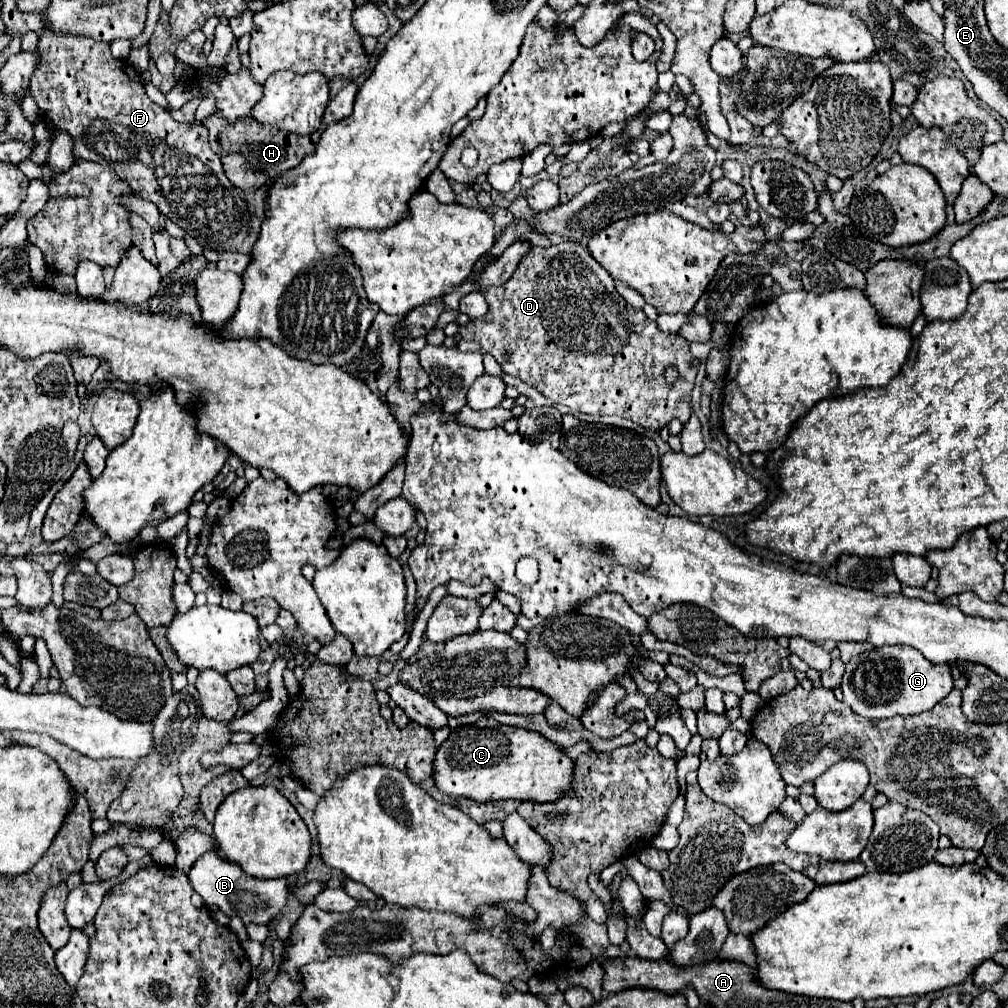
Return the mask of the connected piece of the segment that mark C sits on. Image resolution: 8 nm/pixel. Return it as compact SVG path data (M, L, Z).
M481 718L475 724L459 726L435 756L435 784L443 794L471 798L477 802L491 800L531 800L555 802L573 792L575 762L551 740L539 732L503 726L493 718Z

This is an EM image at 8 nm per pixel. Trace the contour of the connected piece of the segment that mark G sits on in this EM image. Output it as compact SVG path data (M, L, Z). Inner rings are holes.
M881 646L875 652L851 658L841 682L843 702L859 716L871 720L925 712L941 702L951 688L953 678L947 664L933 664L915 648L905 646Z

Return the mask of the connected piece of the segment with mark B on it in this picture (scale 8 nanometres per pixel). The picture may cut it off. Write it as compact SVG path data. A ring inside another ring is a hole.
M215 851L203 854L191 866L189 880L193 882L193 888L201 894L207 906L221 908L227 916L239 916L243 922L255 922L255 924L269 924L275 916L283 914L287 910L289 900L289 882L285 878L275 880L259 880L253 876L247 876L239 864L219 858Z

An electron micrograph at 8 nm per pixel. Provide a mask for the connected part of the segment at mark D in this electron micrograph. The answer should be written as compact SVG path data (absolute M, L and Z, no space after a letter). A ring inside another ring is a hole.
M561 242L547 248L535 246L505 284L489 286L483 294L489 310L481 320L459 326L461 338L479 342L481 352L491 354L503 372L535 386L555 404L565 404L593 416L615 414L653 430L667 426L673 418L679 418L683 424L689 420L691 390L699 370L699 360L691 356L689 342L679 334L661 332L643 310L629 306L617 292L613 278L597 264L585 246L577 242ZM505 352L509 352L511 358L505 358ZM671 366L679 372L679 378L667 384L665 370Z

